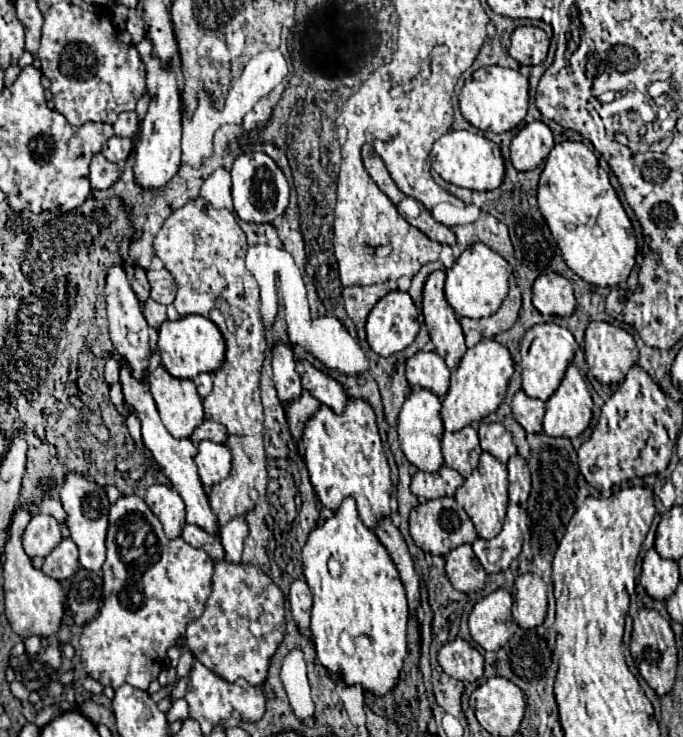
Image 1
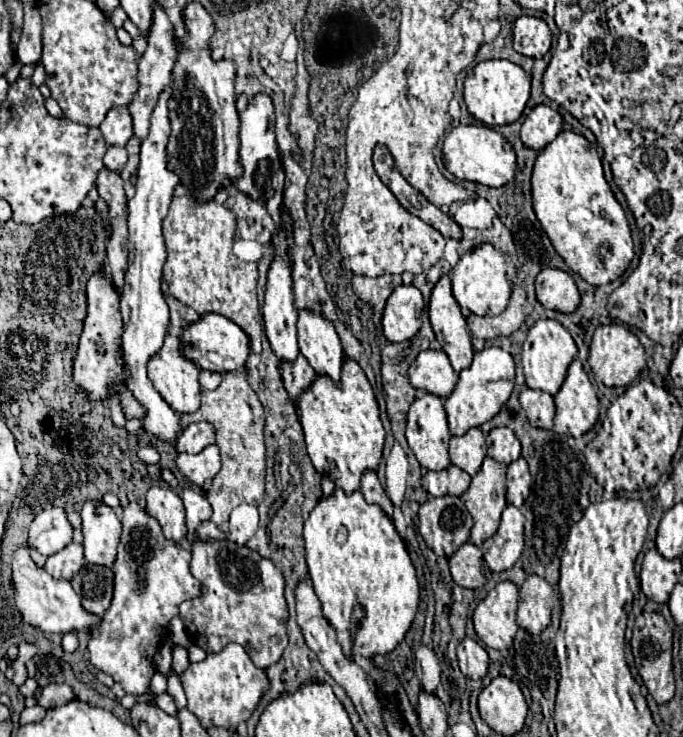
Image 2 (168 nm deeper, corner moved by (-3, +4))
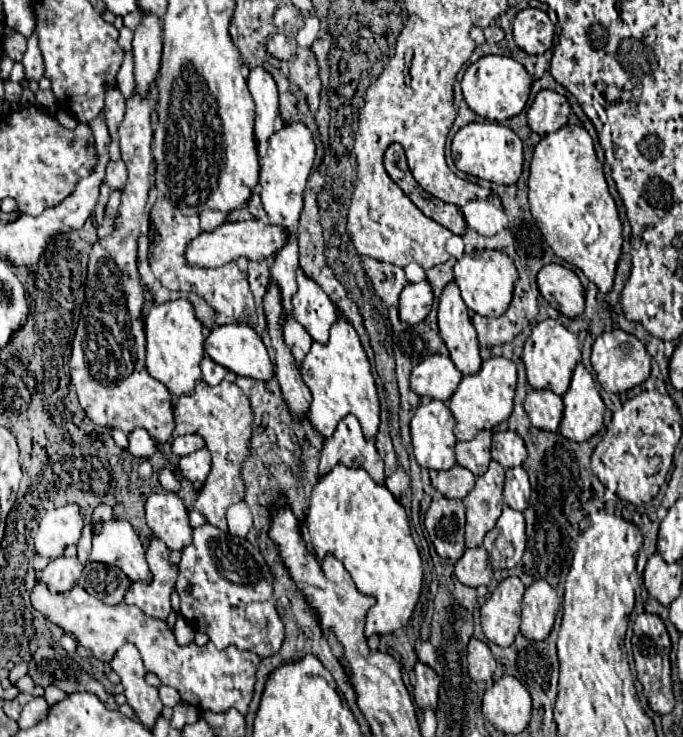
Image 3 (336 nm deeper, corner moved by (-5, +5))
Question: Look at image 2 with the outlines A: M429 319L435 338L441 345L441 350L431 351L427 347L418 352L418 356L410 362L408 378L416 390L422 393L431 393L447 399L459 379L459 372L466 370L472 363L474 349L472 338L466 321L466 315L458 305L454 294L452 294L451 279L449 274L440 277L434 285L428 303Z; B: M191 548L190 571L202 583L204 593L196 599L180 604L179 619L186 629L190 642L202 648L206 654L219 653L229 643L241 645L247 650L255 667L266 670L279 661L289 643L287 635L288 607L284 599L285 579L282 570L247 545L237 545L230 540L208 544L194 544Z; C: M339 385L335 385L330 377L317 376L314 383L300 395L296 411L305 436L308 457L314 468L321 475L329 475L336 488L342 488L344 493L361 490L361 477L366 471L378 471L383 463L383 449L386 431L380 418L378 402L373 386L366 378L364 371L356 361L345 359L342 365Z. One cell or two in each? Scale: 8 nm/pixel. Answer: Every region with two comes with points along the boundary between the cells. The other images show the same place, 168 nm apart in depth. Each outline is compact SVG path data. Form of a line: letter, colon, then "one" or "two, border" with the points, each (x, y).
A: two, border (441, 350), (447, 356), (451, 366), (458, 372)
B: one
C: one

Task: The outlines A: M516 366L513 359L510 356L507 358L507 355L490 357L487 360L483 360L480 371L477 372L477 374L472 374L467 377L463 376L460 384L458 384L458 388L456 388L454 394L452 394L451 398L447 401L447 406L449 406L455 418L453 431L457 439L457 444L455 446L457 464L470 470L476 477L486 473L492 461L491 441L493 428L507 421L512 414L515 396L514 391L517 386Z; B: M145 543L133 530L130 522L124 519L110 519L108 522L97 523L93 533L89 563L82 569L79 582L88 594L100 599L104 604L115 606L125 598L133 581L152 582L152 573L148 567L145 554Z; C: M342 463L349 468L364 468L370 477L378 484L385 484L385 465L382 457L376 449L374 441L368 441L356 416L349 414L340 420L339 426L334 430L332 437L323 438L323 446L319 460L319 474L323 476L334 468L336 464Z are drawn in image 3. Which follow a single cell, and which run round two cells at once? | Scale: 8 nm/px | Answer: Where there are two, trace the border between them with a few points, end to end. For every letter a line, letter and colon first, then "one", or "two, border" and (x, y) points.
A: two, border (491, 432), (482, 429), (471, 439), (457, 441)
B: two, border (89, 561), (102, 561), (116, 565), (132, 581)
C: one

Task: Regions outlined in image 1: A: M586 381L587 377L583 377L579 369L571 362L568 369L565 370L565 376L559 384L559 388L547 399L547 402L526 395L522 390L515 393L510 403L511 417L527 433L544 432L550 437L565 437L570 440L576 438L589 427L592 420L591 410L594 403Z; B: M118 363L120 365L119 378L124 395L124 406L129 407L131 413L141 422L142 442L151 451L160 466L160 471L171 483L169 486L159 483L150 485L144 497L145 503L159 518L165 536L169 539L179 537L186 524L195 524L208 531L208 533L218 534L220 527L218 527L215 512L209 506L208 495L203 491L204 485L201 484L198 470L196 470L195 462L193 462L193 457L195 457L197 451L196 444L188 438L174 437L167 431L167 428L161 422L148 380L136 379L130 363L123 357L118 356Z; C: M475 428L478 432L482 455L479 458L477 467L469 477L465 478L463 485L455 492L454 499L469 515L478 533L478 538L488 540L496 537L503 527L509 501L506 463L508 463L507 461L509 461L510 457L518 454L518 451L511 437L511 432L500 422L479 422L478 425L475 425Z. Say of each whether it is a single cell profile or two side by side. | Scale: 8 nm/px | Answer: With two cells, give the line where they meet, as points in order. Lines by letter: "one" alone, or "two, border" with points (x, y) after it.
A: two, border (545, 402), (541, 424), (542, 431)
B: two, border (171, 484), (183, 502), (186, 523)
C: two, border (482, 452), (490, 452), (505, 464)

